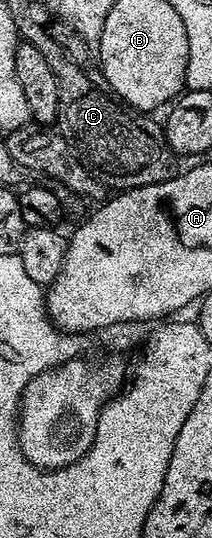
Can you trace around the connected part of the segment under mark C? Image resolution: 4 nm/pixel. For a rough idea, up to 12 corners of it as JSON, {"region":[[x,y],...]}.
{"region":[[65,27],[24,32],[55,81],[55,124],[114,192],[179,174],[152,114],[110,91]]}

